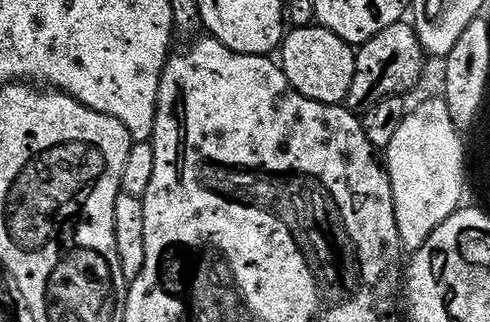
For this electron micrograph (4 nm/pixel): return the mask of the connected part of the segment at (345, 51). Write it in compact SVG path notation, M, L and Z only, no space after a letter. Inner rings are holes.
M300 24L300 32L294 32L284 48L286 56L286 66L292 79L289 85L295 88L301 95L310 97L323 104L343 105L348 94L353 77L358 71L356 67L356 55L354 48L350 48L345 42L345 37L341 33L332 32L317 24ZM304 42L311 42L314 47L314 58L311 62L312 68L302 77L302 62L304 62Z

